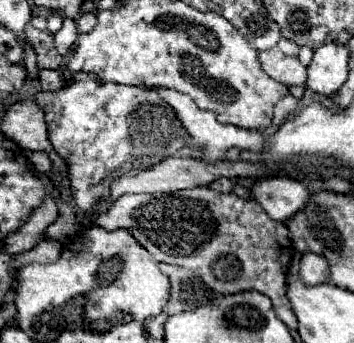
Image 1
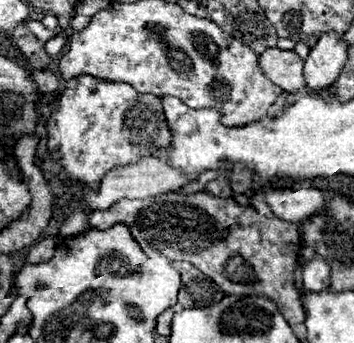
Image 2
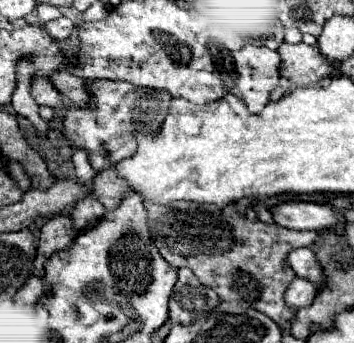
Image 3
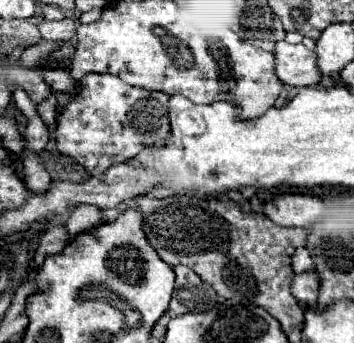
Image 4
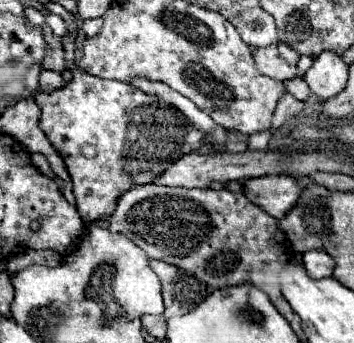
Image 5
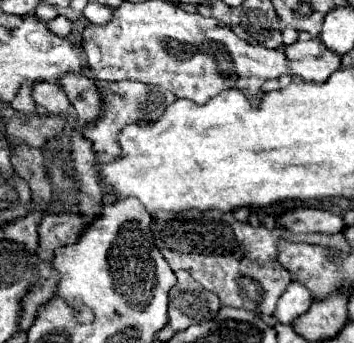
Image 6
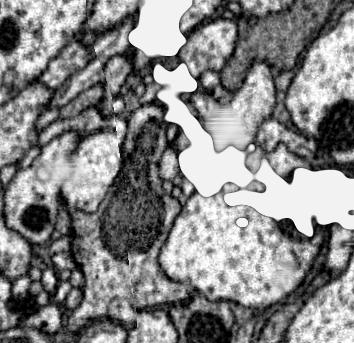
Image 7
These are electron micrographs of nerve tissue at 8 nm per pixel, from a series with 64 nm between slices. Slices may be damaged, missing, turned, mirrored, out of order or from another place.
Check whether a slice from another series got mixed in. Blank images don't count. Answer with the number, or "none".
7

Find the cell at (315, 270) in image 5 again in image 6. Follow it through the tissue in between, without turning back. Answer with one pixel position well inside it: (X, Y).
(297, 301)

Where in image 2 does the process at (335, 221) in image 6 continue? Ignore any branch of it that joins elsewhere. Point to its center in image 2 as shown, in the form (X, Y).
(295, 204)

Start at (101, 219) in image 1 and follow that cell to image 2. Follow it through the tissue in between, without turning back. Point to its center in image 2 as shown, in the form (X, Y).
(240, 244)

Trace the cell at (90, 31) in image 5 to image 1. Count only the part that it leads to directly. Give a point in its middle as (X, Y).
(87, 23)

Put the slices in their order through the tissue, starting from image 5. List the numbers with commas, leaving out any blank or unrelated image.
5, 1, 2, 4, 3, 6

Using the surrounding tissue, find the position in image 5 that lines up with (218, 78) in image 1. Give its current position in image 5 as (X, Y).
(218, 78)

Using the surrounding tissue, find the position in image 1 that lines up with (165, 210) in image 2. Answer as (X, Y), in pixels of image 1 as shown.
(171, 208)

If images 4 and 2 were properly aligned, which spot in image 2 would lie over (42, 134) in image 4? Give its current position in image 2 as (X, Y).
(36, 136)

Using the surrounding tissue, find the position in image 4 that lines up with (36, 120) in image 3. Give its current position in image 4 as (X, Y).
(36, 120)

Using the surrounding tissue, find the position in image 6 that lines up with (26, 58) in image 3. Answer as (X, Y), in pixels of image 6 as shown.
(26, 58)

